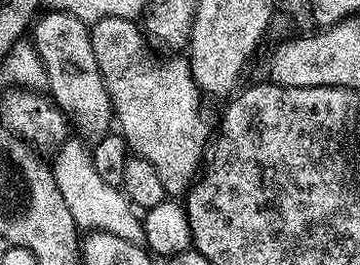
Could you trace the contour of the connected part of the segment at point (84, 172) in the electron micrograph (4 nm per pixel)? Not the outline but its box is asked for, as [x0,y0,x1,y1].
[51,137,144,244]

